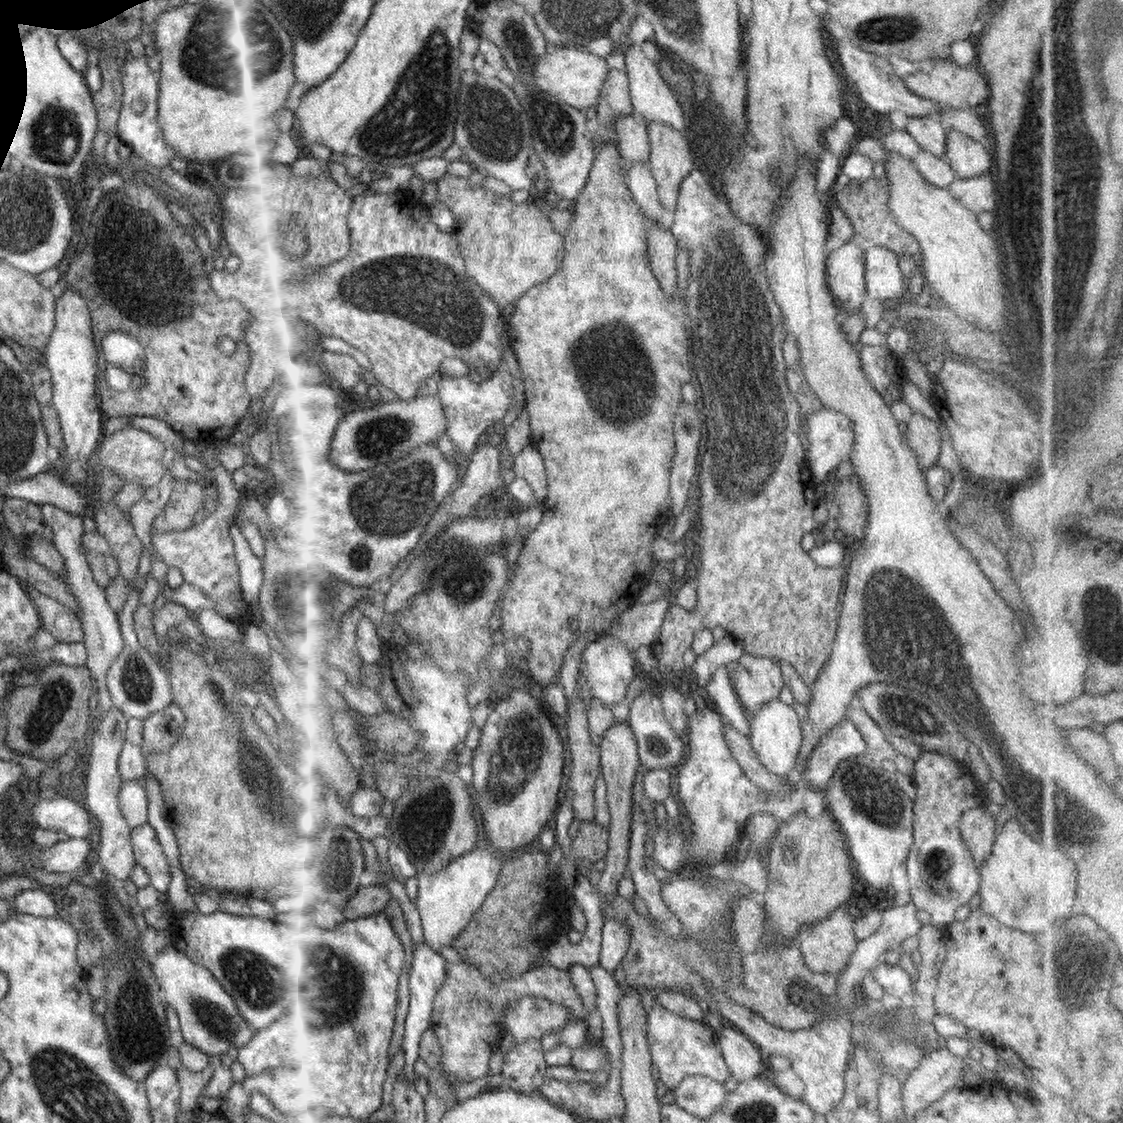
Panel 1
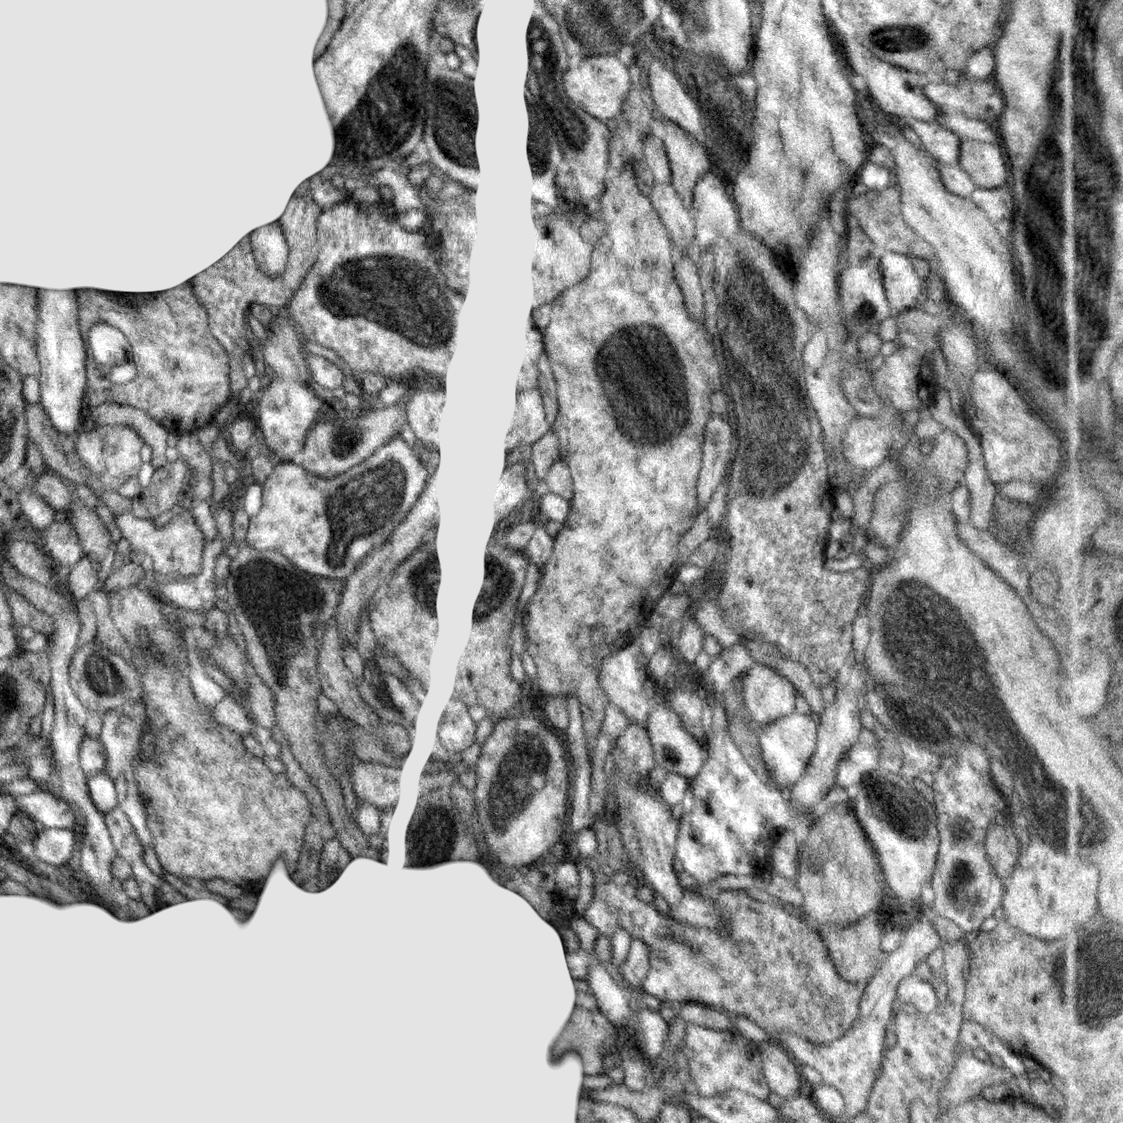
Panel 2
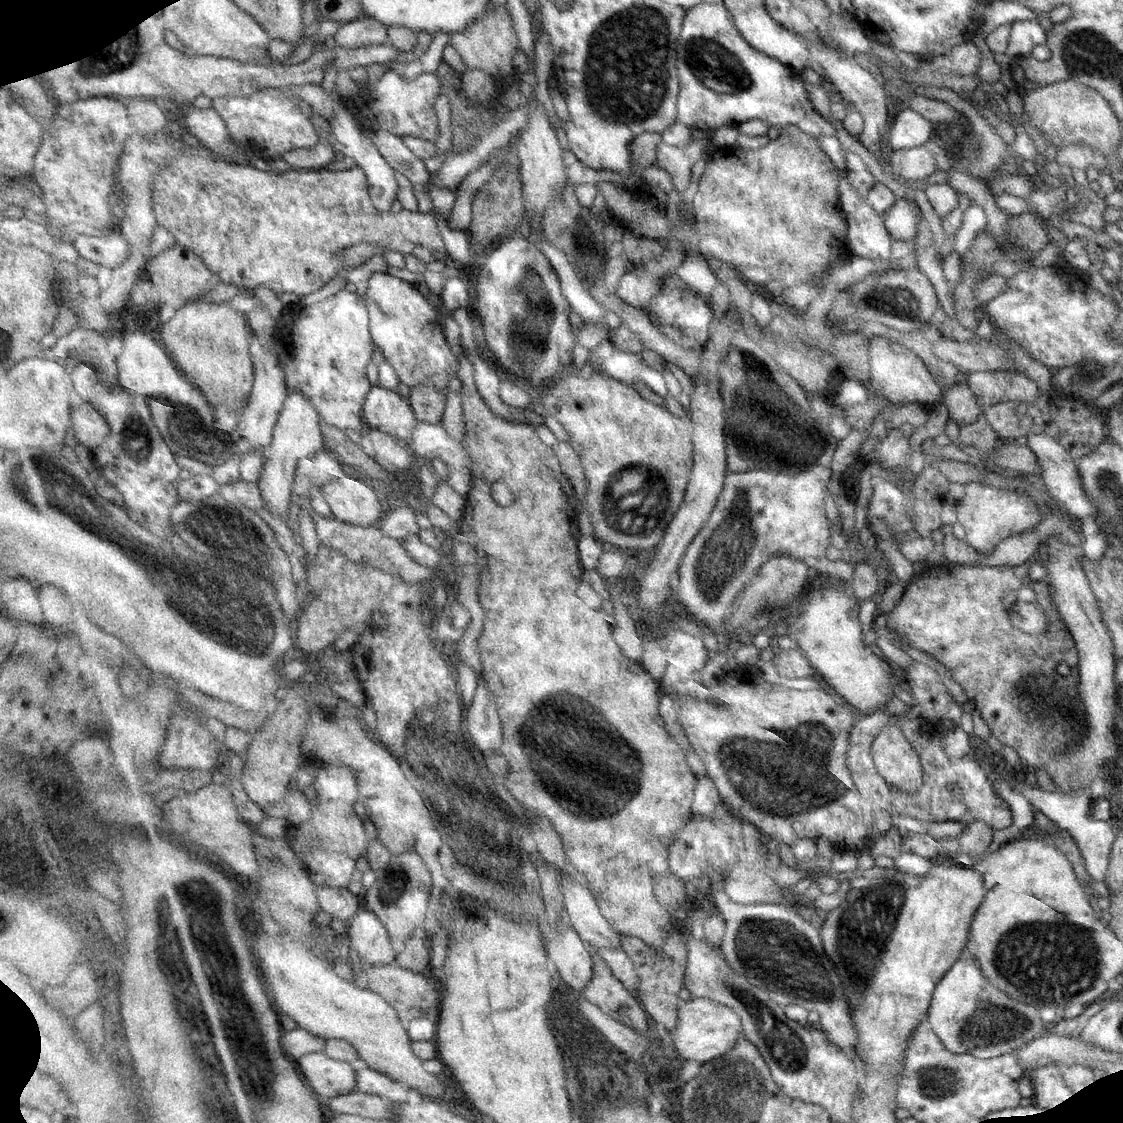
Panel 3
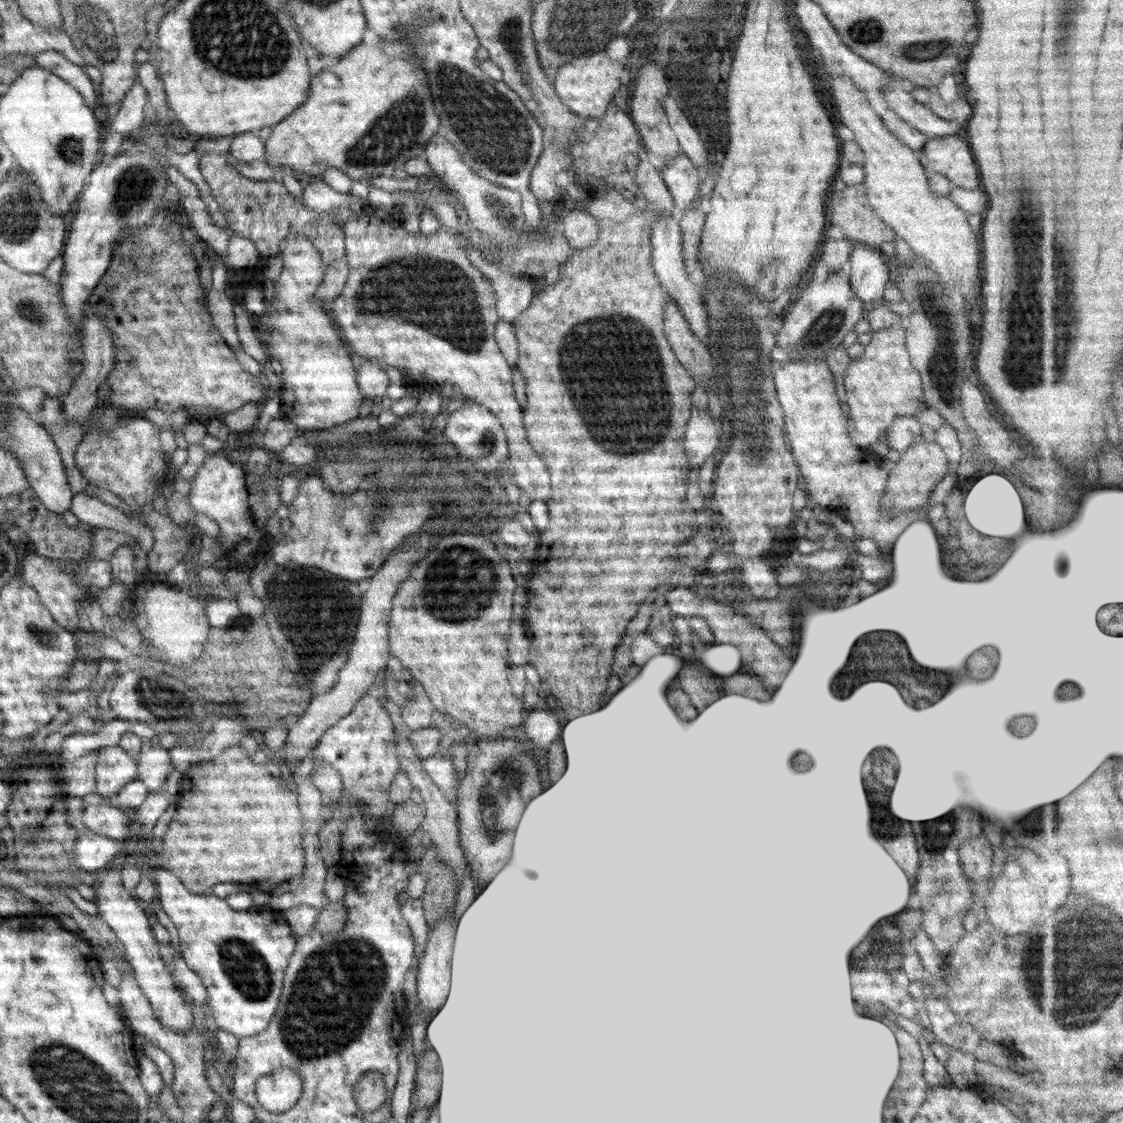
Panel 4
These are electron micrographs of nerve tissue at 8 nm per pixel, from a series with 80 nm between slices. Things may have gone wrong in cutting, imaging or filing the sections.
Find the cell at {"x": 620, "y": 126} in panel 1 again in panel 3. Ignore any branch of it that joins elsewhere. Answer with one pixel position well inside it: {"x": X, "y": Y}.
{"x": 621, "y": 968}

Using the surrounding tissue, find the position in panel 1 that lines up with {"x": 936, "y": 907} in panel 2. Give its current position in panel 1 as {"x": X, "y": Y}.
{"x": 912, "y": 898}

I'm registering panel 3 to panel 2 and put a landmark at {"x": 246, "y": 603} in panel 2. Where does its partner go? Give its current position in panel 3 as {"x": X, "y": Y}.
{"x": 805, "y": 420}

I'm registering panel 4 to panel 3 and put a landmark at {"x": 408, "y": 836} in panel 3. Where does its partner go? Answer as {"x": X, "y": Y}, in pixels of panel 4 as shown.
{"x": 805, "y": 362}

